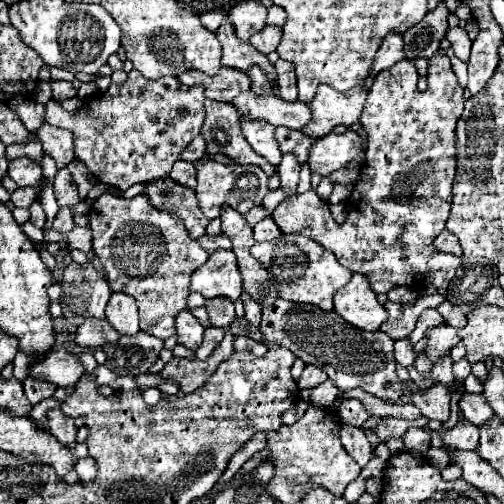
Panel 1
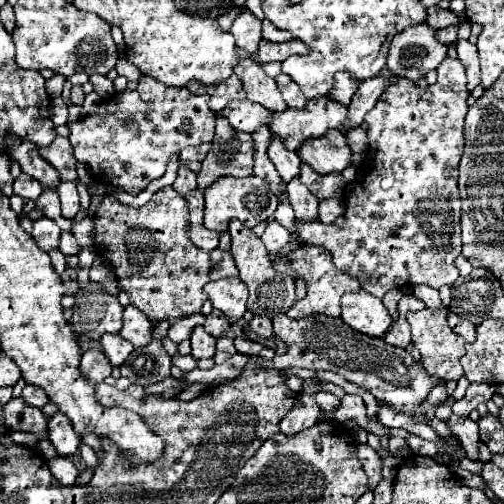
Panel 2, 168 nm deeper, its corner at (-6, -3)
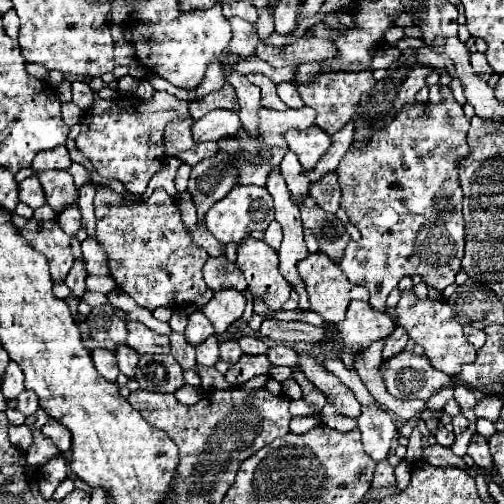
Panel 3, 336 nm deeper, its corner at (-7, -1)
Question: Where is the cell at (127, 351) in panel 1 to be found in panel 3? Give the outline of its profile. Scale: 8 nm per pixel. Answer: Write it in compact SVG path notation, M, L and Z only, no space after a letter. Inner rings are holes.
M141 354L135 378L143 390L175 392L183 386L183 368L163 354Z

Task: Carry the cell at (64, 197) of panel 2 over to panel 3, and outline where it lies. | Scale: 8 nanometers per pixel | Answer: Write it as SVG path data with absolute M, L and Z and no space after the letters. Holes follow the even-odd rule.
M67 206L59 216L57 216L57 222L59 226L71 236L71 234L77 234L79 226L81 226L81 212L79 212L79 206Z

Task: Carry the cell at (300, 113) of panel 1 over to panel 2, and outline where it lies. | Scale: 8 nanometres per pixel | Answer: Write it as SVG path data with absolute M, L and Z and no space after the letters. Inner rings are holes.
M232 100L228 102L216 116L222 116L240 132L254 132L262 124L270 124L272 112L266 110L262 104L254 104L250 100Z

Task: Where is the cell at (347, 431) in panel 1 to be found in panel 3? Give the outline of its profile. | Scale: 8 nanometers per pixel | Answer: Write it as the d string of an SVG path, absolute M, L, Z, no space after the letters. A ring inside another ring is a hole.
M381 460L381 462L377 462L375 476L373 476L373 482L371 482L371 490L385 488L385 486L393 486L393 484L395 484L393 466L389 466L389 462L387 462L387 460Z

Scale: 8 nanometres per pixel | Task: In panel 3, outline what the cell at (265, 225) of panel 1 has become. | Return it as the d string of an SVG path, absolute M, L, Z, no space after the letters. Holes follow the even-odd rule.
M273 220L273 222L269 224L269 228L265 230L263 240L265 240L273 250L279 250L279 244L281 244L281 240L283 240L283 232L281 232L281 224L279 224L277 220Z

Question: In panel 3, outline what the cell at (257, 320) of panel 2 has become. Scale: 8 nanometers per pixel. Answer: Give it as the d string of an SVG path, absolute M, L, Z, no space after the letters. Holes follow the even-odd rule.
M263 320L259 334L263 338L271 338L275 342L287 342L287 344L295 344L295 342L319 342L323 338L323 330L315 328L307 322L281 322L281 320Z

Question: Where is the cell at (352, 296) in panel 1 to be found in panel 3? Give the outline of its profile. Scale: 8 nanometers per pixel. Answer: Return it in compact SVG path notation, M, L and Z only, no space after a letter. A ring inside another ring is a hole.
M351 300L347 316L337 324L341 332L339 348L343 352L343 362L353 366L353 352L365 350L379 338L387 338L395 330L395 322L381 310L371 308L369 302Z

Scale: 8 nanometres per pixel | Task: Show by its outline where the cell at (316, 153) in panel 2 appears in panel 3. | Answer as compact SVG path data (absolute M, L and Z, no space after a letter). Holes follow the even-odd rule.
M311 126L307 130L285 132L285 138L287 138L289 150L293 150L297 154L297 158L305 170L313 170L315 164L319 162L319 158L331 146L331 136L317 126Z

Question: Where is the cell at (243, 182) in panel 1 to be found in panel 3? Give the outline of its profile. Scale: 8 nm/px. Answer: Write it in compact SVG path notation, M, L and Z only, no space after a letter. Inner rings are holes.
M235 184L231 188L231 192L219 200L215 206L209 208L207 216L205 216L205 224L207 230L221 240L223 244L227 242L241 242L245 236L249 236L253 230L265 230L269 226L269 222L273 220L273 212L271 212L271 194L267 192L267 188L263 186L241 186Z

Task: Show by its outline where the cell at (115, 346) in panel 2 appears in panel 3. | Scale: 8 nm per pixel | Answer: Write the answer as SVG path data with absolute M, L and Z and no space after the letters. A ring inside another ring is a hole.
M119 344L117 350L115 350L115 356L117 356L117 366L119 366L119 370L121 370L127 378L131 378L131 376L135 374L135 364L137 364L137 360L139 360L139 354L133 352L127 344Z

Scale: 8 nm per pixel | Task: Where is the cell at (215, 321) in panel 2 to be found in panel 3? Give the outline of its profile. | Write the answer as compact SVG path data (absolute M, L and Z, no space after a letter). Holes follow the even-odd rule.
M193 312L191 316L189 316L189 322L187 322L187 328L185 328L185 336L187 336L187 342L189 344L193 344L193 346L197 346L197 344L201 344L207 336L211 336L211 334L215 334L215 328L213 328L213 324L207 320L207 316L203 314L203 312Z

